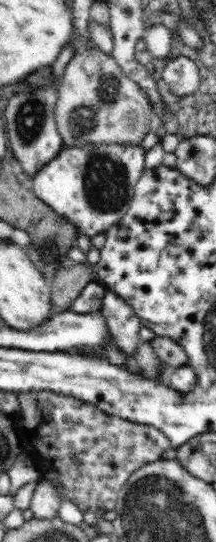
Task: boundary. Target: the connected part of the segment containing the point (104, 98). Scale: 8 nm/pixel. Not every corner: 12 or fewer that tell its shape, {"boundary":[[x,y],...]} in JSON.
{"boundary":[[78,50],[57,87],[63,145],[140,144],[151,104],[112,55]]}

